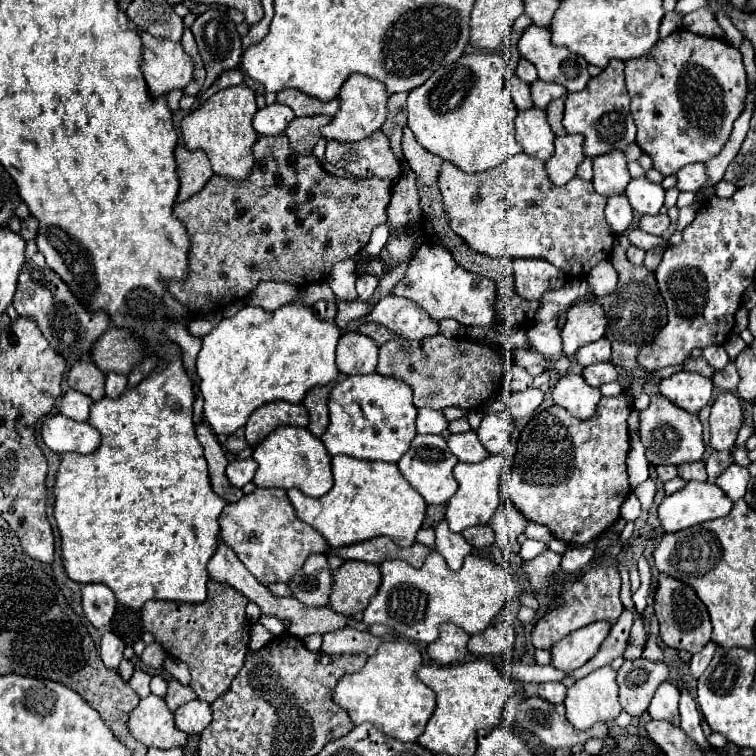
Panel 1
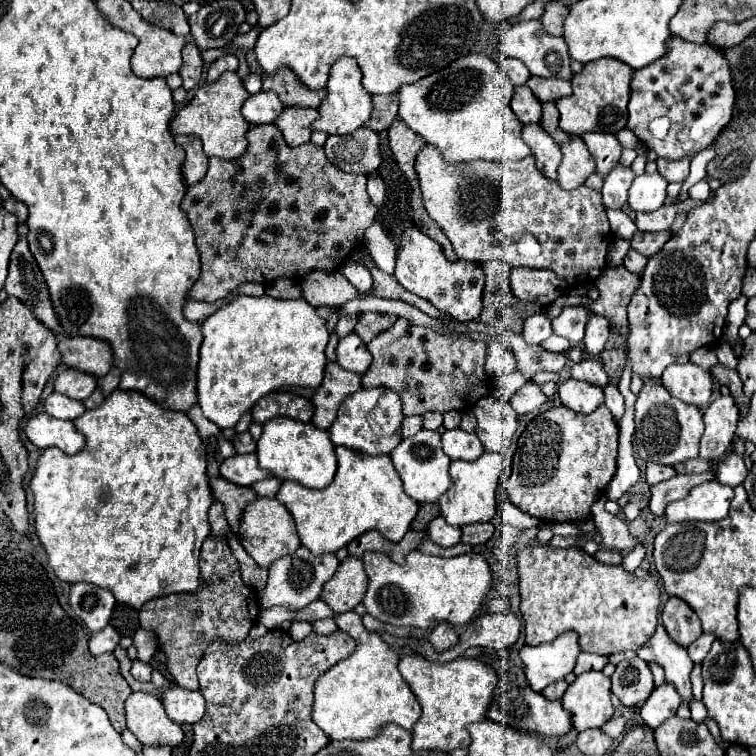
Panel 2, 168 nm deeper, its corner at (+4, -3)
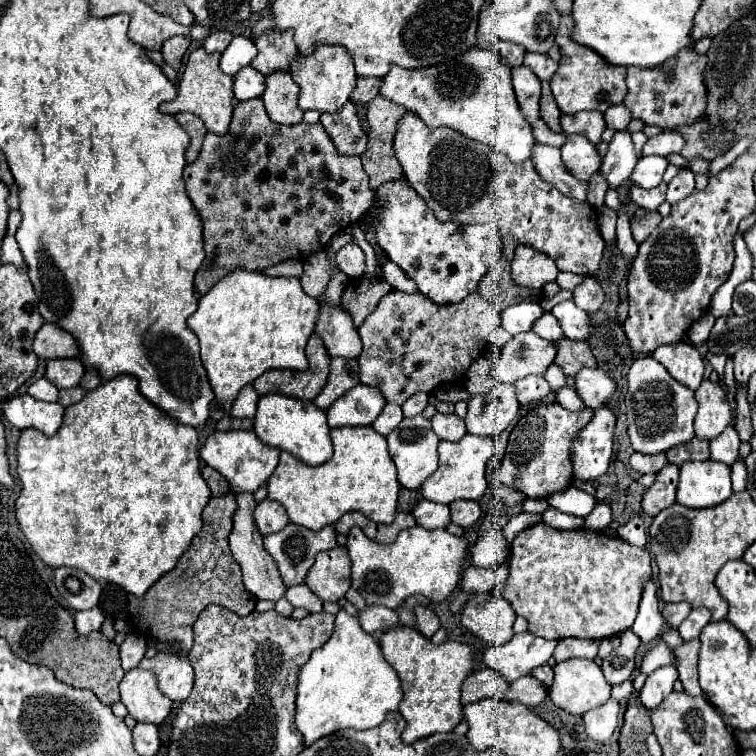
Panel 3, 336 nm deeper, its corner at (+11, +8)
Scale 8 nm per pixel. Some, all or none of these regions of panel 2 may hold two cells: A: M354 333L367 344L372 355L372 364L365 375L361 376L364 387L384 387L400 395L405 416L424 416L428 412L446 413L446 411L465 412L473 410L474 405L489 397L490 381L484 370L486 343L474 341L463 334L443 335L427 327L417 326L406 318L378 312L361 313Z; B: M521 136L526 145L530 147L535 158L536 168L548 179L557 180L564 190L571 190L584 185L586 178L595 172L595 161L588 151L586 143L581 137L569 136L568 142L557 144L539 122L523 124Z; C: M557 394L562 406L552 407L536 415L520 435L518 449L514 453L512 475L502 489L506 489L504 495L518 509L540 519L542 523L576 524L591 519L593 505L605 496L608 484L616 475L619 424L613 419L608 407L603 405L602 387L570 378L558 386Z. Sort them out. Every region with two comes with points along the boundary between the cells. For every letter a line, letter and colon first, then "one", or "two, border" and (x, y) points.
A: two, border (396, 317), (389, 328), (377, 334), (367, 344)
B: two, border (559, 144), (561, 158), (556, 169), (557, 179)
C: two, border (602, 404), (588, 414), (580, 414), (567, 406), (562, 406)

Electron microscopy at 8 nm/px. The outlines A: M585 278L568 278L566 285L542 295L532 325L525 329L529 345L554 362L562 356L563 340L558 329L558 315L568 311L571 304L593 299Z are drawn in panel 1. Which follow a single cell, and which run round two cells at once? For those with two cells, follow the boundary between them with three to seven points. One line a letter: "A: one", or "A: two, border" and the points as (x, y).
A: one

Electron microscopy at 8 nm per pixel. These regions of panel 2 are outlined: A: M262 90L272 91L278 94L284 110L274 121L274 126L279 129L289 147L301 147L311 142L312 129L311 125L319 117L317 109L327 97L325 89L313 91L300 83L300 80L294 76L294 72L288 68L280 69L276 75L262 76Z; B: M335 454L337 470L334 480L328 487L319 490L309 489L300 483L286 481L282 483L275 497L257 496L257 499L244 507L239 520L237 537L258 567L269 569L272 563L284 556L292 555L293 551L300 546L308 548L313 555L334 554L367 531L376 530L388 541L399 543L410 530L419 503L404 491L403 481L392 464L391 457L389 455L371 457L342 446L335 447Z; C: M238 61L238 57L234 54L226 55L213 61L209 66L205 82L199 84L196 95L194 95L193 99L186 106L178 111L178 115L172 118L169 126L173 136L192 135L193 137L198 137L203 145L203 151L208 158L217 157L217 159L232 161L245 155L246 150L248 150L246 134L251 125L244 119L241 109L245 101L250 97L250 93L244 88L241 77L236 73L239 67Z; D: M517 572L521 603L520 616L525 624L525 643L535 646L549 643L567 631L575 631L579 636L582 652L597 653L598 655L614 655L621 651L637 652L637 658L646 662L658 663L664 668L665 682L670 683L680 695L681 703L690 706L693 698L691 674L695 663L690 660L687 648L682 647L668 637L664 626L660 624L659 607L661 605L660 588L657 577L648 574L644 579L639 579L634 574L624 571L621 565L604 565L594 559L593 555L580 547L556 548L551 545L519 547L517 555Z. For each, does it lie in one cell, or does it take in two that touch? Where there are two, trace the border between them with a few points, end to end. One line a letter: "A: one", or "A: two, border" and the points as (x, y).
A: two, border (285, 108), (287, 106), (297, 106), (311, 107), (316, 110)
B: two, border (274, 498), (293, 518), (294, 526), (302, 545)
C: two, border (235, 72), (227, 70), (211, 84), (205, 83)
D: two, border (659, 623), (651, 637), (637, 652)

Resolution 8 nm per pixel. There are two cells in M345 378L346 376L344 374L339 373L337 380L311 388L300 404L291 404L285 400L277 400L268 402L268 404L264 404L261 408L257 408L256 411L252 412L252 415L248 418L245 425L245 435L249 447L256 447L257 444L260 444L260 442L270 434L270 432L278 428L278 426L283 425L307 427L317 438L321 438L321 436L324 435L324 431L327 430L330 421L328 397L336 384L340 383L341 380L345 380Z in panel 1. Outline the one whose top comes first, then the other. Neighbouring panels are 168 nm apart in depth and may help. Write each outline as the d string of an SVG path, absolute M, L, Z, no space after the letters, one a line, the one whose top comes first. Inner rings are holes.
M339 373L337 380L311 388L301 403L304 404L304 407L307 408L309 412L310 420L307 428L312 434L316 435L317 438L321 438L329 426L328 397L336 384L340 383L341 380L345 380L345 378L346 376L344 374Z
M285 400L268 402L248 418L245 425L246 440L249 447L256 447L278 426L307 427L309 420L309 412L304 404L291 404Z

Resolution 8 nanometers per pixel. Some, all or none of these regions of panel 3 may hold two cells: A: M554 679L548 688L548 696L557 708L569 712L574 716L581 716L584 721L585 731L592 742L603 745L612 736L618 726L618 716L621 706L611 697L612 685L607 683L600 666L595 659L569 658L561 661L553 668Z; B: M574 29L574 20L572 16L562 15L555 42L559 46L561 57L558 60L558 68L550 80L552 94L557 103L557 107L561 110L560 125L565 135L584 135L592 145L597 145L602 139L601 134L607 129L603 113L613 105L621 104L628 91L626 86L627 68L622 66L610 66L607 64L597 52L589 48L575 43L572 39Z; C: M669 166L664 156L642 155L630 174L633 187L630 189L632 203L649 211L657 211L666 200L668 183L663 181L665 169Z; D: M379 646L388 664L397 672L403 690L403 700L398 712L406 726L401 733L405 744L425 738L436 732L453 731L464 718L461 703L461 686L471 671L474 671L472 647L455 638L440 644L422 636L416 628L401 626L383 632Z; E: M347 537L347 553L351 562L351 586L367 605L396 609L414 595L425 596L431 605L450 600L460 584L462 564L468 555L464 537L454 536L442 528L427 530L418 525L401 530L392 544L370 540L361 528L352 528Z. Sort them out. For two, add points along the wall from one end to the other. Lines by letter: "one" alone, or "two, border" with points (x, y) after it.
A: two, border (610, 697), (595, 707), (581, 716)
B: two, border (561, 113), (574, 113), (582, 110), (596, 110), (602, 113)
C: two, border (662, 181), (649, 189), (634, 185)
D: one
E: one

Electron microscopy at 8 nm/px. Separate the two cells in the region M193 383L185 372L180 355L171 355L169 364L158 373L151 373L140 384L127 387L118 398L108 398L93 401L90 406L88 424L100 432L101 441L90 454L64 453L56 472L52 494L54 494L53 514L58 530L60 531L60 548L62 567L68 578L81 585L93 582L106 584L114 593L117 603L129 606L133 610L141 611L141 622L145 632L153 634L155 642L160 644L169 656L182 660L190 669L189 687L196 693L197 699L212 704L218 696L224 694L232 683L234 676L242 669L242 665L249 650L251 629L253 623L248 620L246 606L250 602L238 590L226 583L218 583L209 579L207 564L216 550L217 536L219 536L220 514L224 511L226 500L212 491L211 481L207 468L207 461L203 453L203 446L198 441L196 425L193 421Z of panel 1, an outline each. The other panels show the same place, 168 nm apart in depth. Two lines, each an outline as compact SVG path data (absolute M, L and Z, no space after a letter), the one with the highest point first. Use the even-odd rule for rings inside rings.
M171 355L167 367L158 373L151 373L137 386L127 387L118 398L104 397L104 399L93 401L89 410L88 424L100 432L101 441L98 448L86 455L62 454L58 472L56 472L56 482L52 486L53 514L60 531L61 561L64 571L68 578L81 585L93 582L106 584L114 593L118 604L129 606L133 610L141 611L144 604L151 600L168 599L173 602L201 604L207 598L207 582L210 580L207 564L216 550L217 536L220 531L219 519L226 506L226 500L212 491L203 446L198 441L196 425L192 419L194 398L193 383L183 368L180 355L176 355L176 358Z
M214 580L207 582L207 598L201 604L173 602L172 600L151 600L141 608L141 622L145 632L153 634L155 642L160 644L169 656L182 660L190 669L189 687L196 693L197 699L212 704L218 696L224 694L234 676L242 669L249 650L253 623L248 620L246 606L250 602L238 590L226 583Z

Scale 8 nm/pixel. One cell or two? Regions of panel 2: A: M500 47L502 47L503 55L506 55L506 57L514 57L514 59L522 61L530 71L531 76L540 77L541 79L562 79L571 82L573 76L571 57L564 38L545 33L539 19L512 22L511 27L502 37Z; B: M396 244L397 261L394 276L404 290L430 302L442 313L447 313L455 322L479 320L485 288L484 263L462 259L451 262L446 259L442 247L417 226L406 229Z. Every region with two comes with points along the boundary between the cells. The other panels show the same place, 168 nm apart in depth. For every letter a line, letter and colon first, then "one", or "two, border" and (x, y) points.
A: one
B: one

